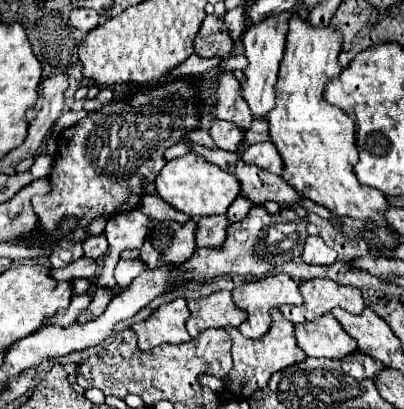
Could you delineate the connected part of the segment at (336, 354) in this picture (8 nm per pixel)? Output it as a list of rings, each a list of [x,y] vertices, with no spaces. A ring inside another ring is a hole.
[[[333,314],[319,316],[305,324],[295,324],[295,338],[299,348],[313,358],[339,360],[357,350],[357,342],[347,336]]]

